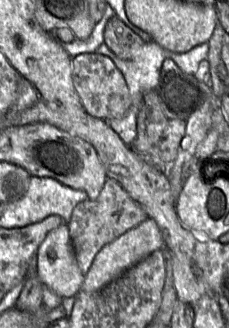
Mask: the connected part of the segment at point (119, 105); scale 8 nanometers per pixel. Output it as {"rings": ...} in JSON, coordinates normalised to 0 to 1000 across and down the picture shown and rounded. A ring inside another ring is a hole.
{"rings":[[[367,162],[314,177],[323,271],[367,335],[397,354],[485,369],[537,360],[572,323],[572,296],[533,220],[493,186],[432,162]]]}

